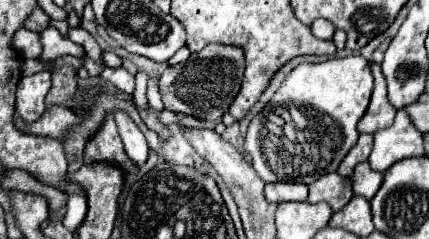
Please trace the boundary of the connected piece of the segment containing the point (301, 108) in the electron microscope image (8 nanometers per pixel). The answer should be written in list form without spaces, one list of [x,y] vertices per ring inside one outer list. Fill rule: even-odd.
[[[362,56],[332,58],[318,64],[300,64],[296,66],[280,90],[274,94],[272,102],[258,114],[246,134],[244,150],[252,158],[252,164],[258,176],[264,182],[300,182],[312,184],[326,172],[336,172],[344,156],[352,150],[358,140],[356,124],[364,116],[370,94],[372,94],[372,70],[370,62]]]

